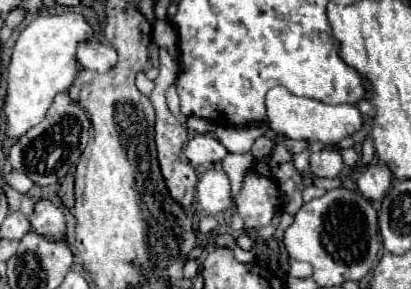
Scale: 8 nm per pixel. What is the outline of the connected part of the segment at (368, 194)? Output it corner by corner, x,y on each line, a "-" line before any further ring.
368,165
356,183
366,199
376,201
376,199
382,199
390,189
390,179
392,179
392,173
388,167

